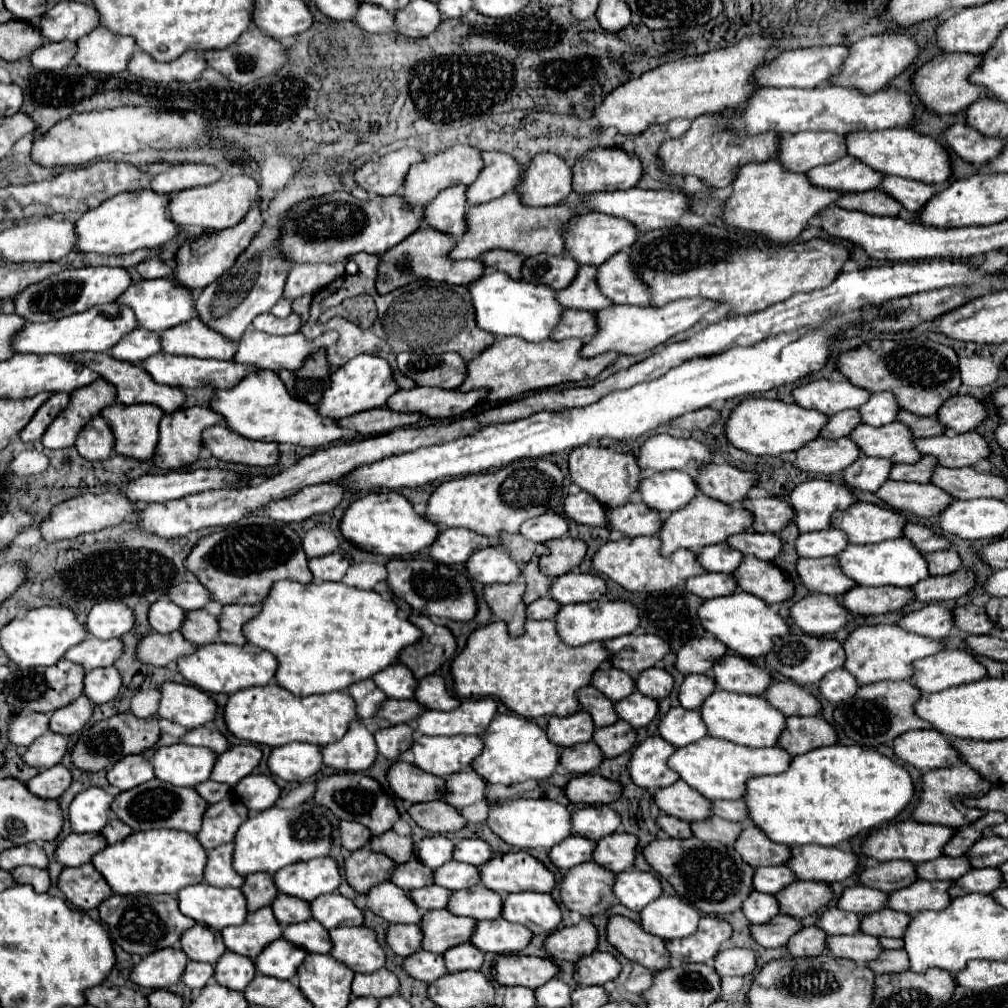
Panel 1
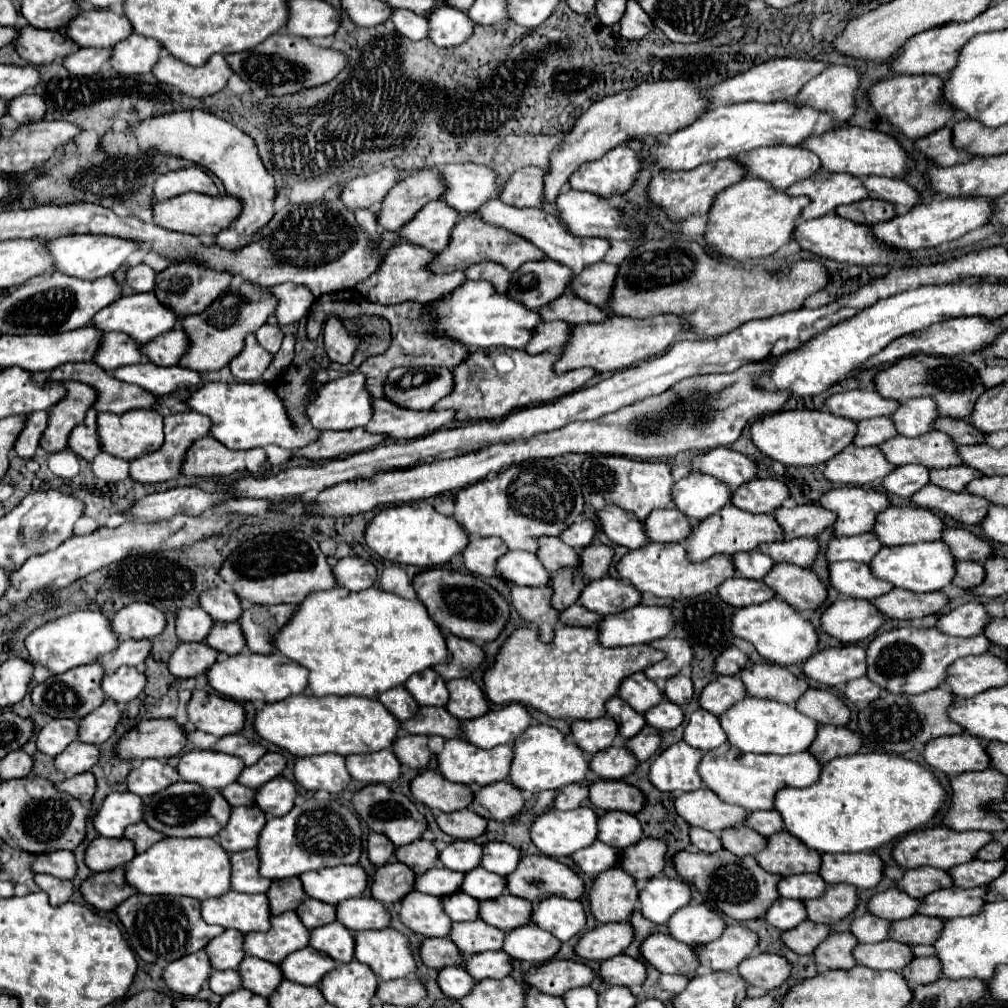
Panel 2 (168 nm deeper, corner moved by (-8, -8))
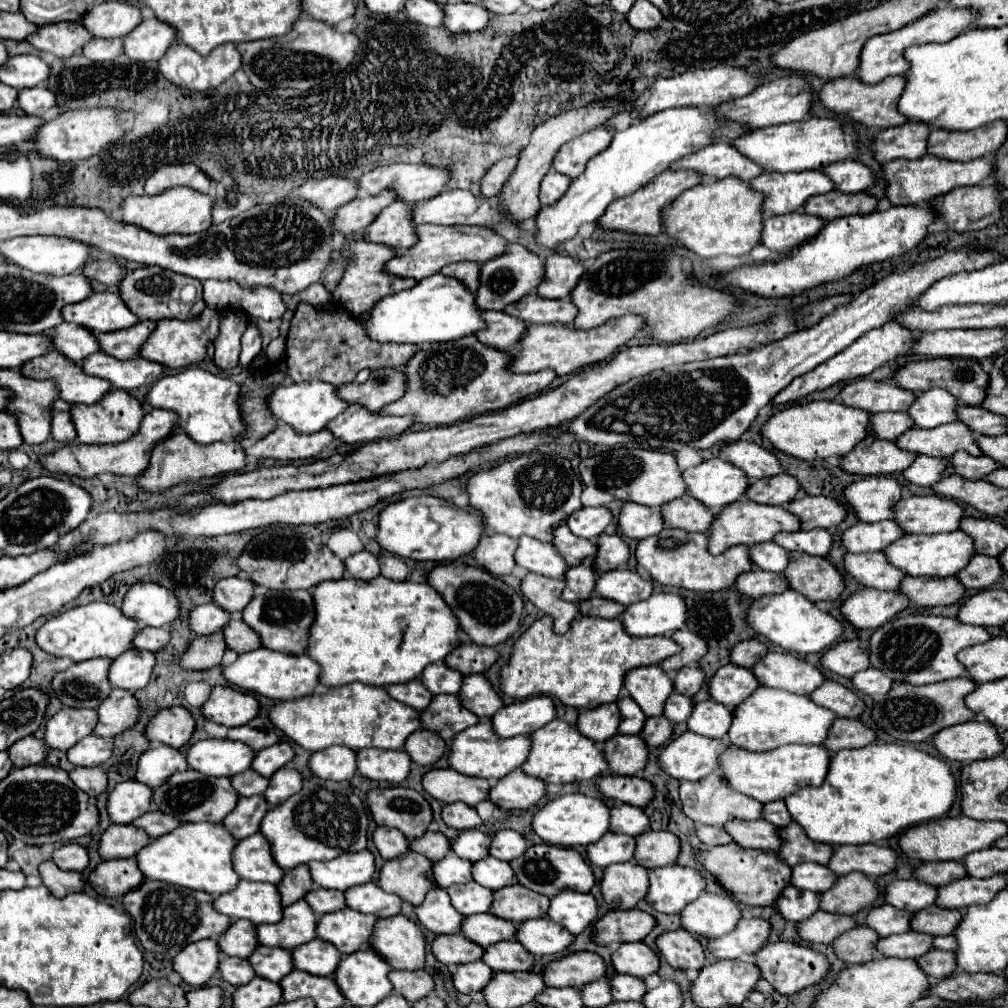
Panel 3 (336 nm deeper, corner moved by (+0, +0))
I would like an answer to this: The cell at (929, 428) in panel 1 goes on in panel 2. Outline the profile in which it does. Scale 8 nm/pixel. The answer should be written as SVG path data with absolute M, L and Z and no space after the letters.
M940 417L934 425L938 431L948 433L956 445L978 445L984 443L984 433L978 431L970 421L966 419L954 419L954 417Z

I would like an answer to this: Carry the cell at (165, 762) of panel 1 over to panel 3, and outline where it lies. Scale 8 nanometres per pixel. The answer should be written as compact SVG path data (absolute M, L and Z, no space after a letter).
M204 739L190 745L186 753L188 767L208 777L232 777L250 769L254 751L230 739Z

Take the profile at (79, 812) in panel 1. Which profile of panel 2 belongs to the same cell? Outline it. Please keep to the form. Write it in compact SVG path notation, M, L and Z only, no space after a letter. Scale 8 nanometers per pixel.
M130 791L110 793L94 817L94 827L104 837L122 837L124 829L142 821L142 797Z

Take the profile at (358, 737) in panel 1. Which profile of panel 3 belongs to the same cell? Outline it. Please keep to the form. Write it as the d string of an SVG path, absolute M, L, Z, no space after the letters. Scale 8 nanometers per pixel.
M358 749L356 751L360 775L374 781L402 783L410 773L410 757L404 751L384 749Z

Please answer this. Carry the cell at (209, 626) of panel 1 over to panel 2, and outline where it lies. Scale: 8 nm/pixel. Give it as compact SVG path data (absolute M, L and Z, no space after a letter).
M216 623L214 633L210 633L206 643L224 655L238 655L246 649L246 639L238 623Z

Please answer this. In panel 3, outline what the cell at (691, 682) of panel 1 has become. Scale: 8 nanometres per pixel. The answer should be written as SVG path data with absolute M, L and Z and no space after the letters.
M724 665L716 671L716 675L708 683L710 699L726 705L728 709L734 709L742 699L746 699L760 683L754 679L754 673L750 669L738 667L738 665Z

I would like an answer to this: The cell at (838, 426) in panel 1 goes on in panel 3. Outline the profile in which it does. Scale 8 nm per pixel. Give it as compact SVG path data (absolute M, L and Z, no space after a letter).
M874 413L870 415L868 435L874 435L876 439L894 441L898 435L902 435L910 427L914 425L906 413Z

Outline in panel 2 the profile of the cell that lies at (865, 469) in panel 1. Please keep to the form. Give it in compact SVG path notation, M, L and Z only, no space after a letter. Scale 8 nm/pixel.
M902 465L882 481L882 487L886 493L900 495L900 497L912 497L916 491L920 491L928 483L930 483L930 477L928 477L926 467Z

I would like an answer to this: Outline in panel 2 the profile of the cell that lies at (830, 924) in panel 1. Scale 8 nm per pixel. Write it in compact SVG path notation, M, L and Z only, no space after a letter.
M866 913L852 921L852 933L858 937L860 943L880 943L890 939L890 925L892 923L888 919Z

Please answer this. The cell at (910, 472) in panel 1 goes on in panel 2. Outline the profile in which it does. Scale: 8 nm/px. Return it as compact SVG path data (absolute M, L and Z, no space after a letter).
M954 465L954 467L946 467L946 469L930 469L932 483L940 485L944 489L950 489L950 491L964 491L966 485L978 477L982 477L982 473L978 473L978 469L972 469L968 465Z

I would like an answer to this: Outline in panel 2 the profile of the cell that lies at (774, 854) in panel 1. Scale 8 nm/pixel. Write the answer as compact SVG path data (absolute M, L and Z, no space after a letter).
M780 831L768 837L768 845L756 855L760 865L776 875L816 873L820 869L820 853L808 849L802 841L792 837L788 831Z

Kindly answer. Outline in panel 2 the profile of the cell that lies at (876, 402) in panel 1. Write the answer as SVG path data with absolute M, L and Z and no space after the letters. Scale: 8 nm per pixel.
M922 397L922 399L908 399L906 403L898 407L898 411L892 417L900 435L920 437L918 433L924 435L934 429L934 421L940 415L938 415L934 399Z

